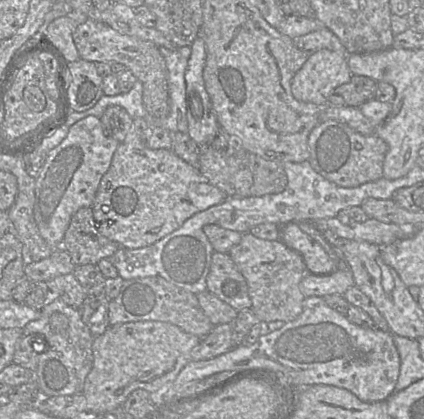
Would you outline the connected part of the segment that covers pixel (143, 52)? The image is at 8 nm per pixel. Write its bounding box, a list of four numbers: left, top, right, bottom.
[72,19,170,119]

